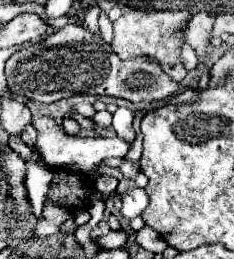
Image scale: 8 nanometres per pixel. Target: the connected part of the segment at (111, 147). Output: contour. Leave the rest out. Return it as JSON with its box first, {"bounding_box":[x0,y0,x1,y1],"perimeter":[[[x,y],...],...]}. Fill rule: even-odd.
{"bounding_box":[32,116,130,172],"perimeter":[[[38,116],[32,126],[38,132],[34,148],[40,152],[40,156],[46,160],[50,166],[66,166],[66,164],[76,164],[80,172],[90,172],[94,166],[102,164],[108,158],[124,158],[130,146],[122,138],[82,138],[82,136],[70,136],[66,134],[62,120],[50,118],[50,116]]]}

